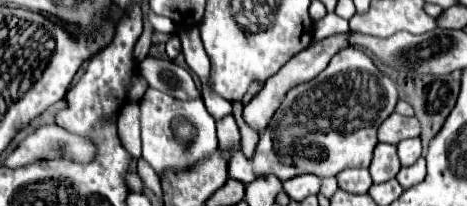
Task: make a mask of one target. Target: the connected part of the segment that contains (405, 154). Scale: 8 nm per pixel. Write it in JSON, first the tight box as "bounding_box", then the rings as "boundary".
{"bounding_box":[397,139,421,167],"boundary":[[[405,139],[397,145],[397,151],[399,151],[399,159],[401,159],[401,165],[403,167],[409,167],[413,165],[419,157],[421,157],[421,139]]]}

